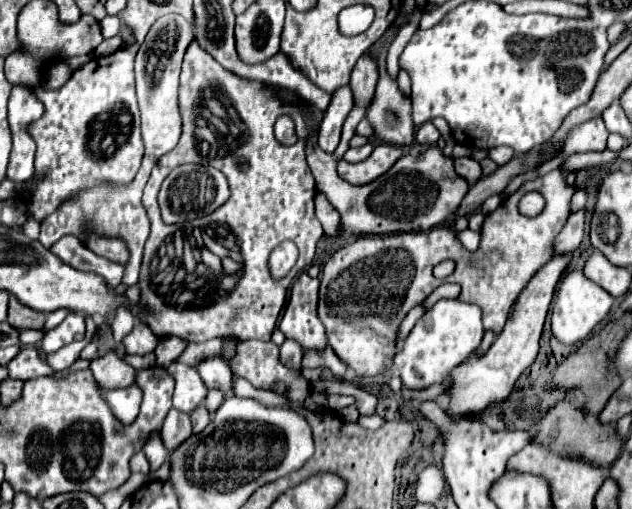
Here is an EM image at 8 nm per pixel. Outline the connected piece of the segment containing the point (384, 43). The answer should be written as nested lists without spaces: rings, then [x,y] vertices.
[[[387,32],[377,44],[377,60],[379,60],[379,82],[377,82],[377,90],[375,90],[375,96],[373,96],[373,102],[369,104],[367,108],[367,118],[369,122],[373,124],[375,128],[375,136],[381,138],[383,142],[389,142],[389,144],[395,144],[395,146],[407,146],[413,142],[415,138],[415,124],[411,120],[411,100],[403,98],[403,94],[399,92],[399,86],[397,86],[397,80],[391,78],[385,70],[385,54],[387,54],[387,48],[389,44],[393,42],[395,38],[395,32]]]

